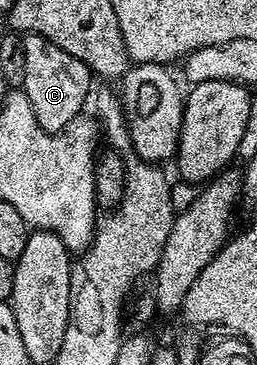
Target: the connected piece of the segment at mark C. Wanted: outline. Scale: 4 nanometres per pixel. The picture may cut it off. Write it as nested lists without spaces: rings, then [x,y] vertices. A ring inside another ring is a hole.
[[[27,34],[22,41],[24,49],[24,81],[21,90],[25,91],[32,105],[36,121],[46,131],[64,129],[72,120],[83,114],[90,98],[92,73],[84,61],[76,61],[72,53],[64,53],[60,45],[52,45],[39,35]]]

